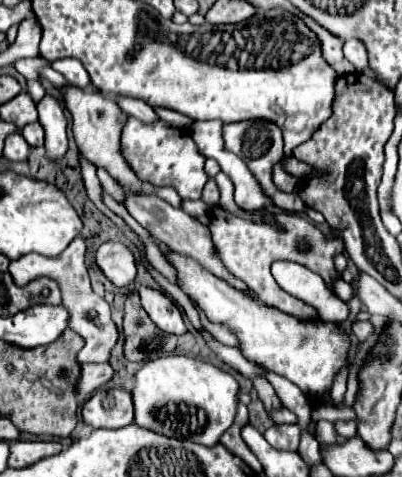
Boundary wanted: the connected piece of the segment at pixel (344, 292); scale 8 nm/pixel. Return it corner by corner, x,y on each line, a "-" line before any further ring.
337,279
333,286
335,294
346,303
355,296
354,288
342,279

